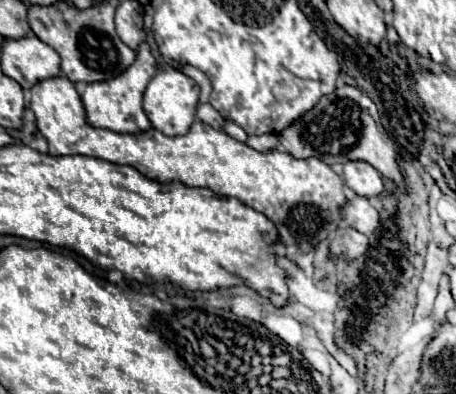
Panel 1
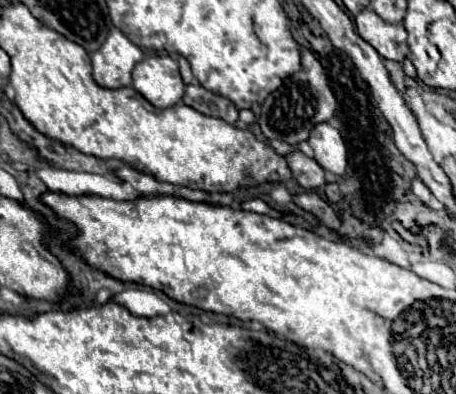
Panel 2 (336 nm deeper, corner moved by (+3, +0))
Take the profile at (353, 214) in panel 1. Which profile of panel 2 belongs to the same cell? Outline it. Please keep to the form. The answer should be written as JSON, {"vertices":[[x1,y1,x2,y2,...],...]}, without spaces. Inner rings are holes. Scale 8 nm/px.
{"vertices":[[294,151,292,155,286,155,288,165,292,169,294,179,306,189,306,191,318,191,328,183,324,169,310,157,306,157,302,151]]}

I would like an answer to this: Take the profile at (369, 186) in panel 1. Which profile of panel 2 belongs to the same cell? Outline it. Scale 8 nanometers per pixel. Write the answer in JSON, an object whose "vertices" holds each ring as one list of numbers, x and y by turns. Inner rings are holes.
{"vertices":[[322,123,312,129,312,139,308,139,314,159,330,173,346,179,348,177,348,151,342,135,330,123]]}

